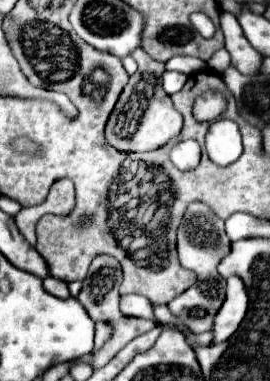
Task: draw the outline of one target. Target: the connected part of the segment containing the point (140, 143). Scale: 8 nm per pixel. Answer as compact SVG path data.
M141 48L133 50L131 56L137 60L139 70L129 78L129 84L121 92L107 120L105 138L119 152L149 152L161 148L181 132L183 116L173 108L171 96L161 86L161 74L165 72L163 64L147 56Z

